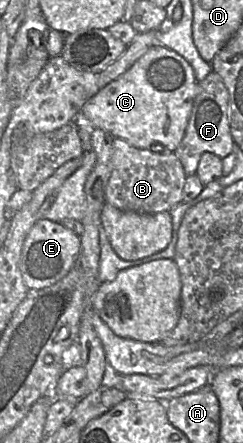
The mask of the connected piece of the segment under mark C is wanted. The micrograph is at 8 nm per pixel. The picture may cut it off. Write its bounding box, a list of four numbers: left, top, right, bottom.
[80,45,198,153]

